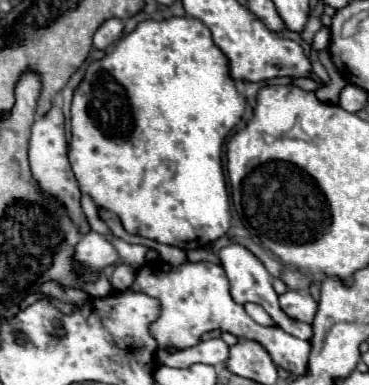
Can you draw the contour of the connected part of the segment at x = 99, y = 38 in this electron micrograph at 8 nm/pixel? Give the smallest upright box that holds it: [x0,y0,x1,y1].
[93,19,123,51]

